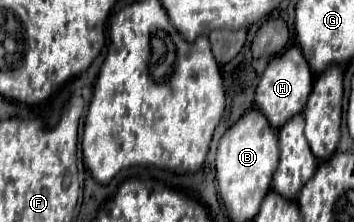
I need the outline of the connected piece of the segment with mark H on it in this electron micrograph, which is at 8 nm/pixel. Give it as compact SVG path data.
M300 46L288 48L284 54L274 56L256 88L256 106L268 118L272 128L280 128L288 118L300 114L306 106L308 94L312 90L312 70L308 62L304 62L304 54L300 54Z

